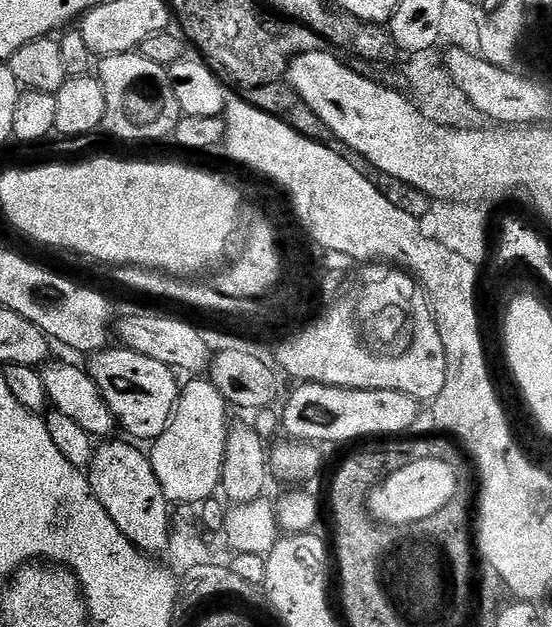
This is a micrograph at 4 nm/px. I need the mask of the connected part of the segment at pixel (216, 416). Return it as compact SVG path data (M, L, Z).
M192 378L180 390L180 399L172 411L172 421L157 440L151 441L150 459L154 474L158 474L158 486L173 505L199 506L213 499L220 487L220 475L224 469L224 451L228 441L230 405L213 386L211 379Z

